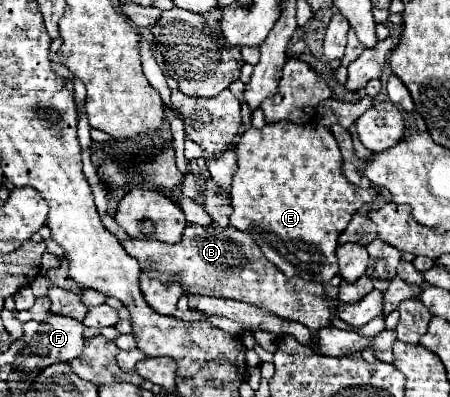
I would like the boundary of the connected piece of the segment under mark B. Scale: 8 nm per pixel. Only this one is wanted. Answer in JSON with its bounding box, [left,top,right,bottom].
[122,223,336,331]

